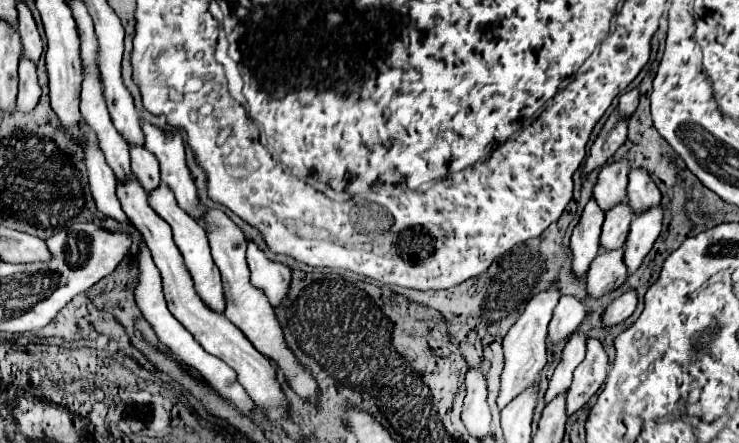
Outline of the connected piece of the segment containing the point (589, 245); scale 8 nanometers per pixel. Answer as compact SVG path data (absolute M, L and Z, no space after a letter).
M591 199L573 229L571 235L571 273L577 281L581 281L583 273L589 271L591 261L599 255L599 227L603 225L603 211L595 199Z

